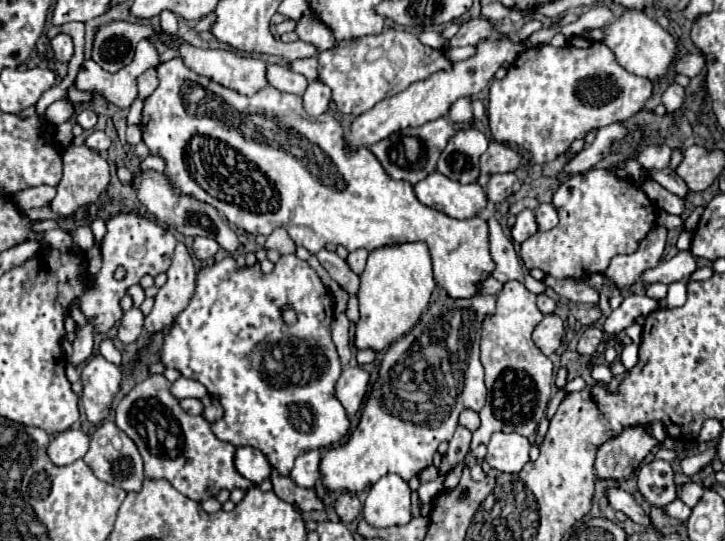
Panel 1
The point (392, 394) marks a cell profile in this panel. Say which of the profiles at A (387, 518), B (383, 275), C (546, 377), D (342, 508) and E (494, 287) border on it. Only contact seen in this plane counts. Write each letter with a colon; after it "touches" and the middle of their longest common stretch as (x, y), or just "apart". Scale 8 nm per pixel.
A: touches (390, 474)
B: touches (409, 329)
C: touches (479, 352)
D: touches (348, 491)
E: touches (486, 293)

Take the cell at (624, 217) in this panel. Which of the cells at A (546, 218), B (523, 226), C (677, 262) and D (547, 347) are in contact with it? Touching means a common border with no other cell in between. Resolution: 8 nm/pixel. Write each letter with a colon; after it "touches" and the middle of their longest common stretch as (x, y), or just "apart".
A: touches (557, 218)
B: touches (528, 237)
C: apart
D: apart

